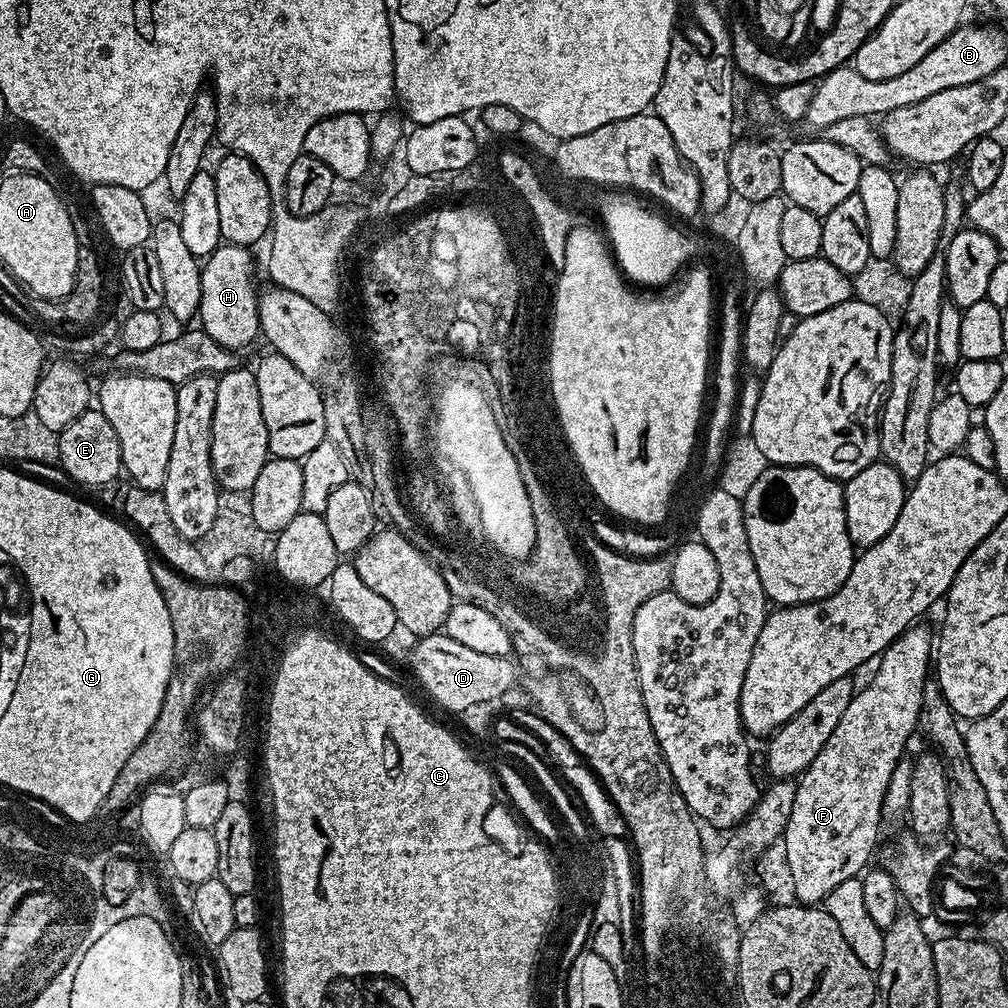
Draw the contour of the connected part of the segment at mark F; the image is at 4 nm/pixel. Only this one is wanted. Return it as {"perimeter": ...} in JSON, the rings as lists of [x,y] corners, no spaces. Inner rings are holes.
{"perimeter":[[[917,622],[907,628],[891,646],[880,653],[876,672],[866,688],[861,687],[830,739],[817,758],[801,773],[796,785],[792,813],[784,830],[786,856],[793,875],[796,900],[805,906],[819,905],[839,883],[855,879],[868,865],[883,825],[883,800],[897,762],[905,755],[906,744],[917,731],[923,691],[934,660],[934,632]]]}

